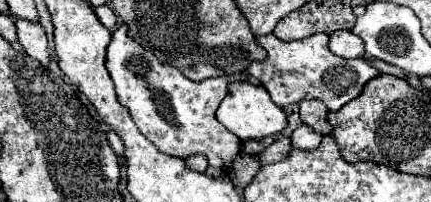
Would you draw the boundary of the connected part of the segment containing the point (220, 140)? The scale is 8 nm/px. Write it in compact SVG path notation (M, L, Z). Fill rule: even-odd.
M125 24L115 28L111 44L107 46L107 70L115 82L119 102L131 112L131 118L141 134L161 152L177 158L203 154L213 168L221 170L227 170L241 154L241 140L217 122L215 110L225 98L227 84L233 80L245 80L245 74L193 82L175 66L161 64L153 58L153 54L145 52L145 48L127 36Z

